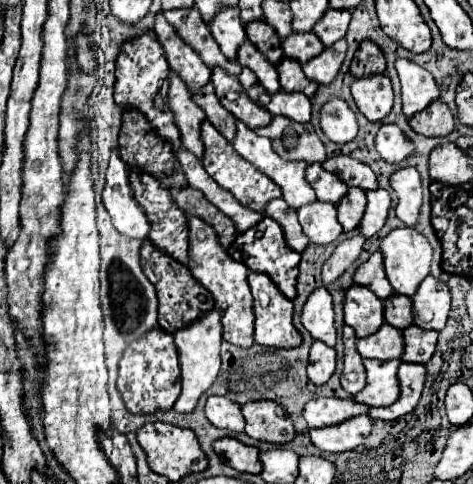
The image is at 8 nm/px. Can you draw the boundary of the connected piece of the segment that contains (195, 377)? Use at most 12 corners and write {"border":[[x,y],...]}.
{"border":[[221,316],[173,334],[181,396],[175,412],[193,412],[217,380]]}

